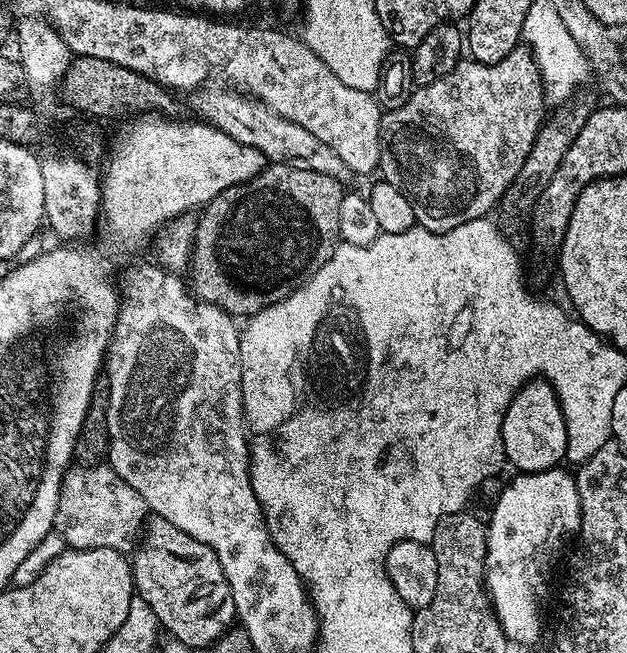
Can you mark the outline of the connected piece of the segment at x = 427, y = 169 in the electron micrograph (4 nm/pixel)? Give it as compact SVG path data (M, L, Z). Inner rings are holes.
M518 46L510 54L506 54L506 58L502 58L502 62L497 64L479 64L478 61L471 58L461 59L460 63L454 66L454 70L450 70L450 74L446 74L429 84L419 85L406 103L397 108L387 109L383 113L380 124L381 156L378 167L379 175L384 182L396 187L409 199L414 210L416 224L431 232L449 232L454 230L454 226L462 226L471 220L487 217L489 215L488 211L495 204L497 207L501 203L504 193L508 191L509 186L514 182L518 170L522 170L522 162L526 162L526 158L532 149L532 143L536 141L536 135L540 133L540 125L546 119L544 104L546 105L544 83L540 80L540 71L532 61L532 53L528 51L527 47Z

